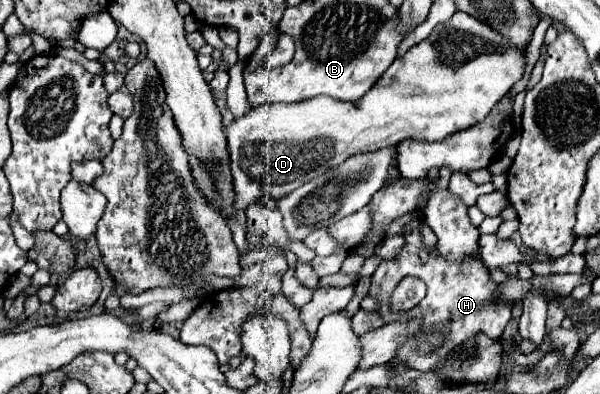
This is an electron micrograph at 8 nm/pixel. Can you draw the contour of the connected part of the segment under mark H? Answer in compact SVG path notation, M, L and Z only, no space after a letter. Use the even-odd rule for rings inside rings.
M414 215L414 219L410 221L410 227L406 227L406 247L402 249L402 253L394 259L383 260L380 267L376 269L376 273L372 275L372 283L370 283L370 297L376 299L378 303L378 313L382 315L384 323L394 323L394 321L410 321L414 317L420 317L428 327L436 327L442 329L446 335L450 335L450 341L442 347L436 349L432 355L426 355L424 361L420 359L412 359L414 347L402 347L396 351L394 359L404 363L410 369L418 371L436 371L438 367L444 365L448 353L464 343L466 339L472 339L476 333L484 333L490 339L500 339L506 323L512 317L512 303L504 303L498 299L498 283L494 283L488 275L488 269L484 267L482 261L472 261L472 263L450 263L442 257L432 255L428 249L424 249L422 245L422 235L420 235L420 215ZM406 275L414 275L420 277L422 281L426 281L428 285L428 295L422 299L420 305L416 305L410 311L402 311L402 313L392 313L388 307L390 295L394 291L394 287L398 285L400 279L404 279Z

